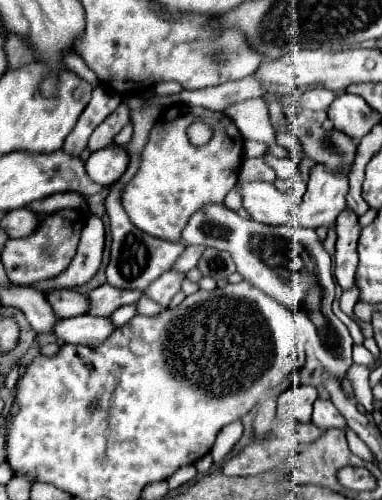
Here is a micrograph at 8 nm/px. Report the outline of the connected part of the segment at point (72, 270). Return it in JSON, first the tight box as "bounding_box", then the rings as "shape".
{"bounding_box":[34,216,104,294],"shape":[[[90,216],[84,224],[78,252],[70,262],[70,266],[56,278],[36,282],[34,288],[46,294],[56,288],[74,288],[86,284],[96,274],[102,262],[102,250],[104,250],[104,224],[98,216]]]}

